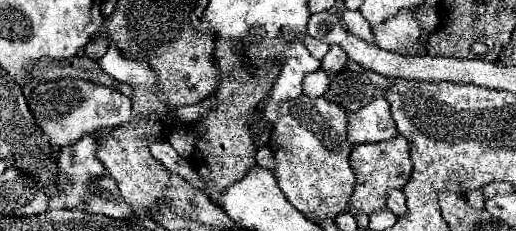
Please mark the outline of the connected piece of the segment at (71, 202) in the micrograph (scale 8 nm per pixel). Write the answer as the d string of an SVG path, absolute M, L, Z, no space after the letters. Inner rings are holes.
M95 134L83 136L79 142L65 146L59 154L61 180L59 190L67 210L85 210L91 182L107 176L103 164L95 158Z

